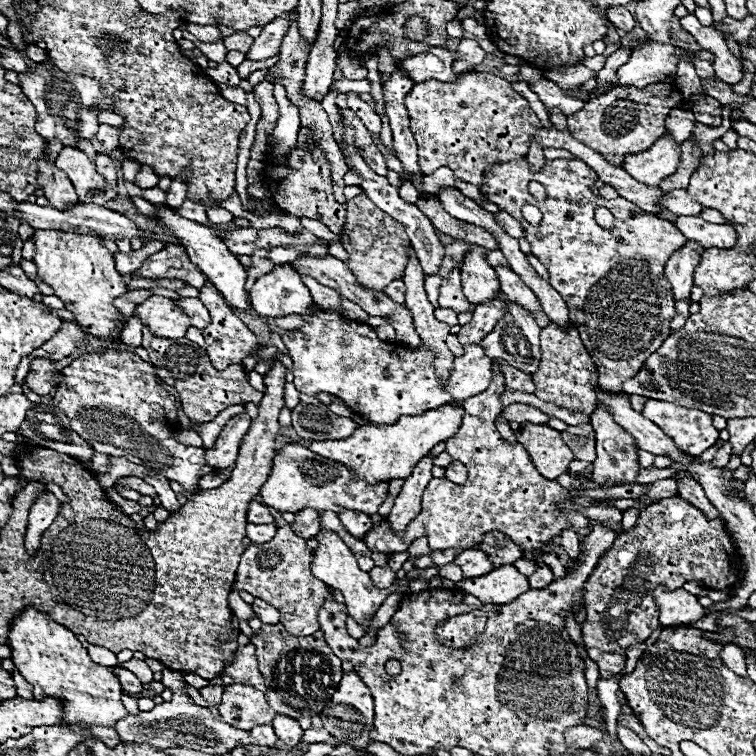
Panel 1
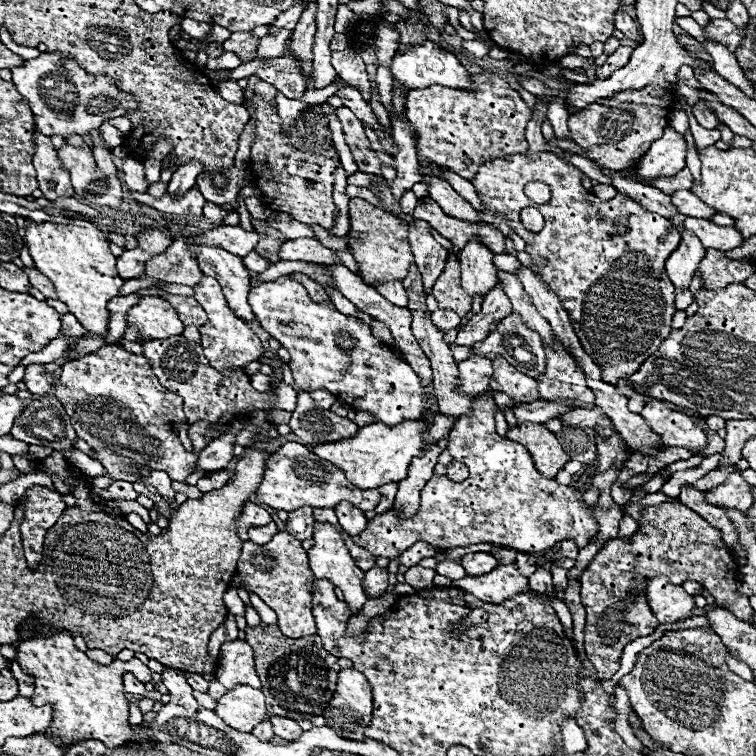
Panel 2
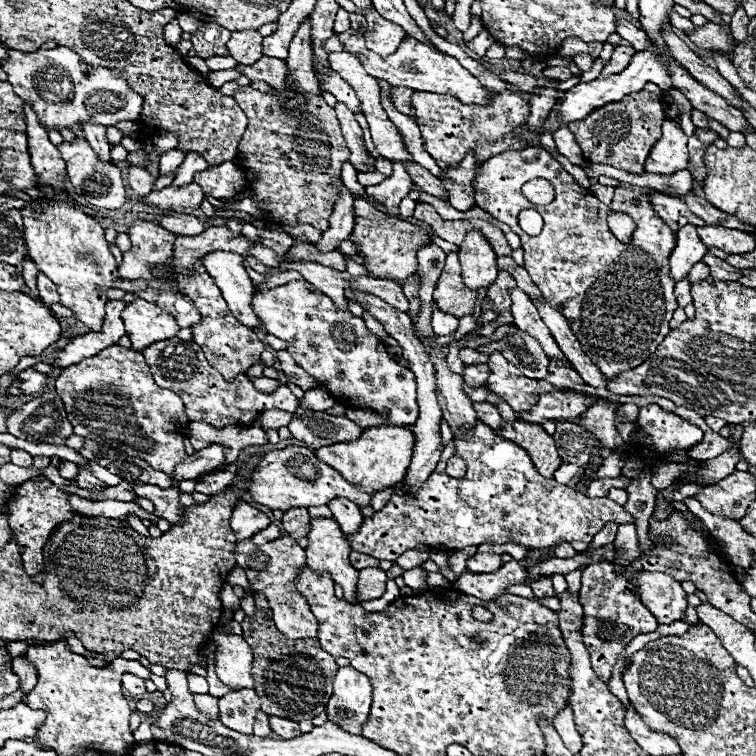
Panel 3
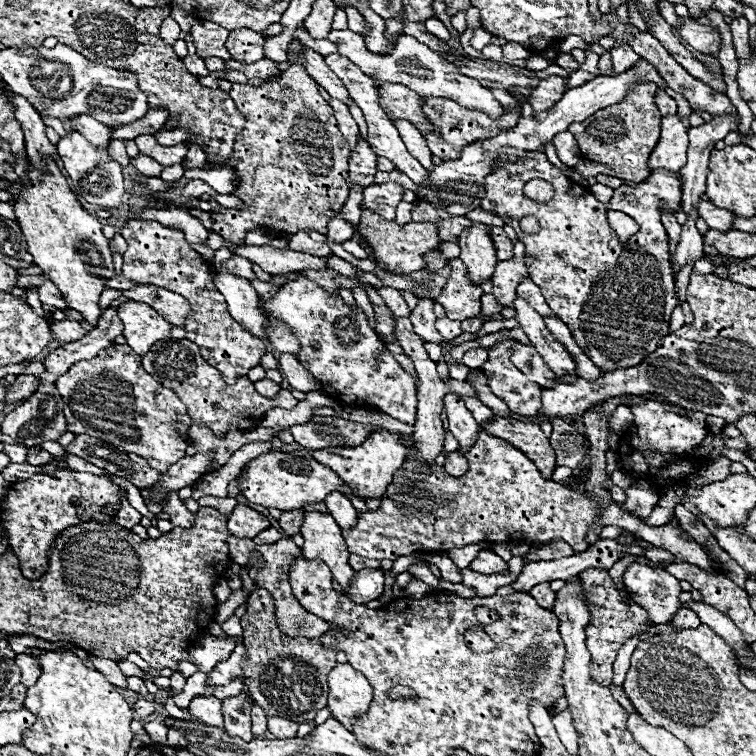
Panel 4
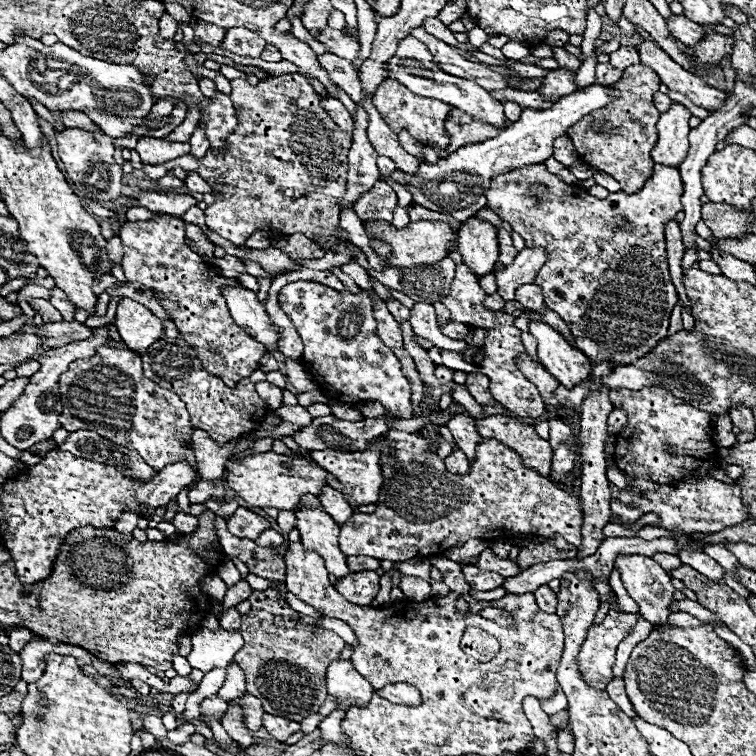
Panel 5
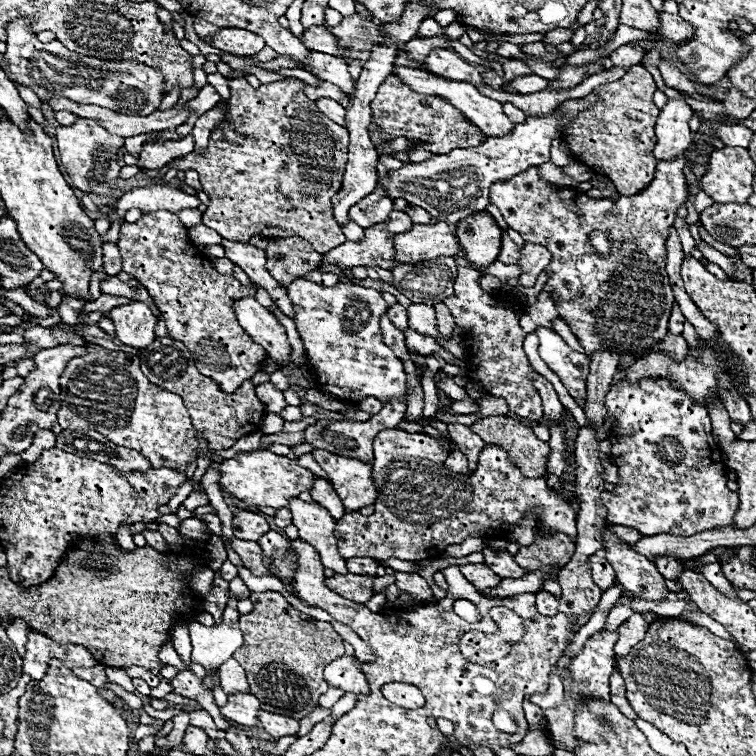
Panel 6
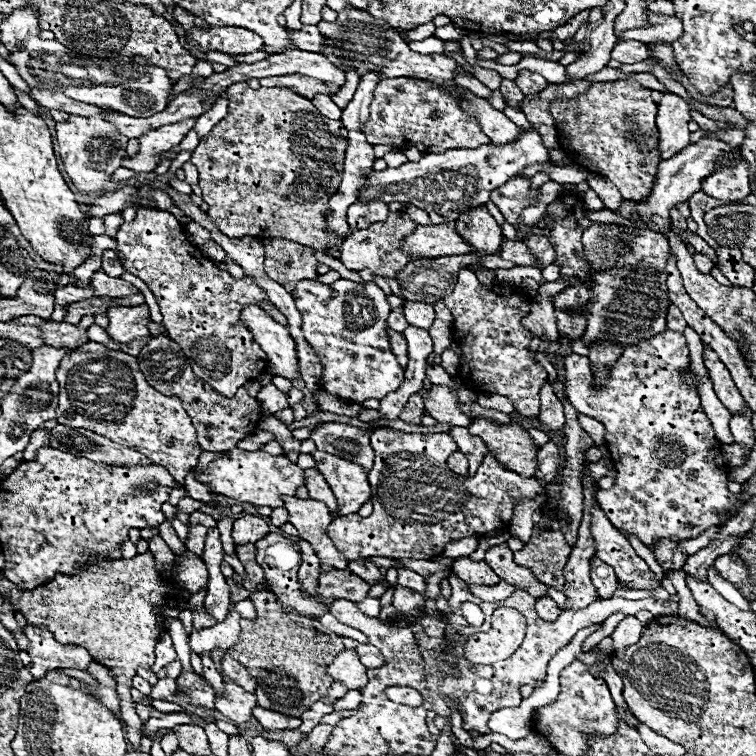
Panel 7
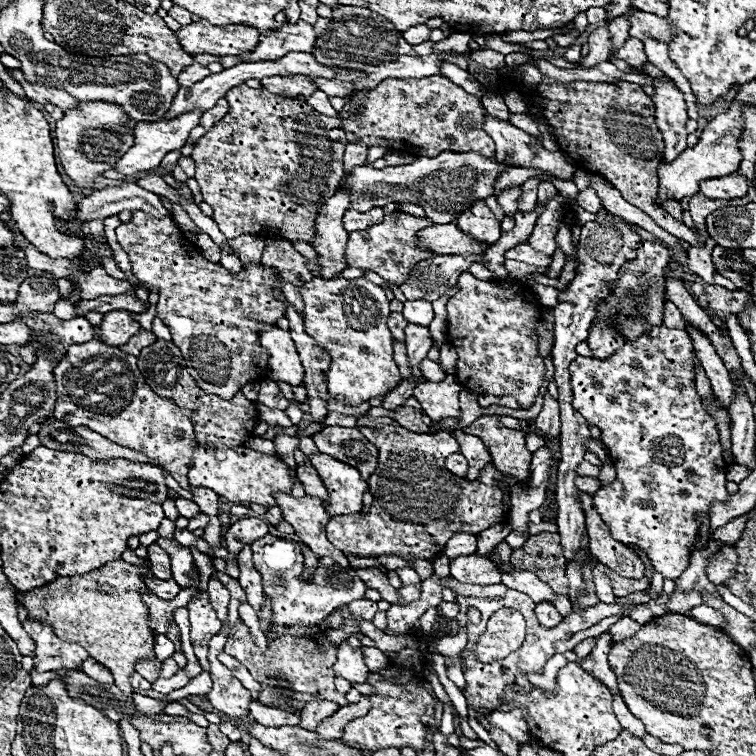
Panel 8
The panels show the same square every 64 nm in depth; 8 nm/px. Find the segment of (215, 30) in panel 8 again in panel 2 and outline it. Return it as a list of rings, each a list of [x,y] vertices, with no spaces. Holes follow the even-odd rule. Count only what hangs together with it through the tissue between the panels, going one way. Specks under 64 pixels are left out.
[[[232,32],[232,36],[222,44],[226,52],[234,52],[242,62],[256,60],[256,48],[260,38],[252,32]]]

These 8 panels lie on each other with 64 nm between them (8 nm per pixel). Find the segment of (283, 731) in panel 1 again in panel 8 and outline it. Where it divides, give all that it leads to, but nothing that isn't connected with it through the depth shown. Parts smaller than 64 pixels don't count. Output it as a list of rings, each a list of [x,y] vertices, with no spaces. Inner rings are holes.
[[[250,702],[250,718],[264,726],[294,726],[300,722],[298,714],[284,712],[272,706],[264,706],[260,702]]]

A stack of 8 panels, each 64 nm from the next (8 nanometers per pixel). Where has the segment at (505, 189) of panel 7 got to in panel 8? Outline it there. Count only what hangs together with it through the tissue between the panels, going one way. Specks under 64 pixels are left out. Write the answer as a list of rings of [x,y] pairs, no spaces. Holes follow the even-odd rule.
[[[512,188],[512,190],[502,192],[502,194],[498,196],[498,202],[502,204],[502,208],[504,208],[504,212],[506,212],[508,216],[514,216],[514,214],[516,214],[516,200],[518,200],[518,194],[520,194],[520,188]]]

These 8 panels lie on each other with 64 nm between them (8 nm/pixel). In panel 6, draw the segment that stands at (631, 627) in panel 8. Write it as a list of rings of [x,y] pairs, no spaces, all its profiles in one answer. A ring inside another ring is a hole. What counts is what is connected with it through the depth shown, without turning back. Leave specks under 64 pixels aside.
[[[632,614],[630,620],[626,620],[626,622],[616,630],[616,632],[618,632],[618,640],[616,640],[616,644],[614,644],[616,656],[626,656],[626,654],[630,652],[630,648],[644,638],[646,626],[648,626],[648,624],[644,622],[644,618],[642,618],[640,614]]]

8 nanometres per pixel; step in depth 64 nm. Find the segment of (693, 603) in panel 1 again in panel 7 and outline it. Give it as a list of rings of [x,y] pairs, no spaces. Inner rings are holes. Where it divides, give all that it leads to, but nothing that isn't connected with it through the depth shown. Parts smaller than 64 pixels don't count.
[[[598,506],[592,510],[590,532],[594,538],[596,556],[614,568],[620,582],[626,582],[636,590],[658,588],[648,564],[634,552],[630,542],[618,530],[614,530],[614,526],[610,526],[608,518]]]

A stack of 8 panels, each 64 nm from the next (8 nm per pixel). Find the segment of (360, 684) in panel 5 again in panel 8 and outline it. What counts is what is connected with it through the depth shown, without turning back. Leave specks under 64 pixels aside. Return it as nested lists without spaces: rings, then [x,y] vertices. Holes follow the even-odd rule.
[[[342,642],[338,646],[338,660],[334,664],[334,672],[346,680],[354,682],[366,682],[368,678],[368,666],[364,664],[362,648],[354,648],[348,642]]]

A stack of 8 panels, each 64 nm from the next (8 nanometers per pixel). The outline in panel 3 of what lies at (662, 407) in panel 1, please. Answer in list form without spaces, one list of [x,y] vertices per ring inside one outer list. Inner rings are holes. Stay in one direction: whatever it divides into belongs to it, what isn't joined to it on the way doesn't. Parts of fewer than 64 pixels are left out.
[[[648,404],[638,412],[638,426],[648,438],[640,444],[628,446],[632,458],[638,458],[644,466],[652,460],[660,460],[672,450],[690,450],[702,442],[702,430],[680,416],[662,410],[658,404]]]

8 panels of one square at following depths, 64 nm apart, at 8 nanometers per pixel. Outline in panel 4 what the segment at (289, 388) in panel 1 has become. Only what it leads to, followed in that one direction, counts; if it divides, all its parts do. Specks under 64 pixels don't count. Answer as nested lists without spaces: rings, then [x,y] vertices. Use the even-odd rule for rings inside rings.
[[[182,338],[182,340],[158,340],[150,352],[142,358],[142,366],[148,374],[152,374],[162,386],[174,390],[178,394],[178,398],[182,398],[182,402],[188,406],[188,414],[192,418],[194,424],[206,426],[214,432],[214,436],[222,438],[224,434],[228,434],[230,430],[252,430],[260,424],[262,416],[274,408],[294,408],[298,404],[298,400],[292,396],[290,390],[282,388],[282,394],[278,394],[278,398],[268,400],[262,398],[256,390],[254,384],[242,376],[238,378],[238,382],[234,386],[228,386],[222,376],[218,374],[218,370],[214,370],[212,366],[208,366],[202,358],[200,358],[200,350],[198,346],[194,346],[194,342]]]

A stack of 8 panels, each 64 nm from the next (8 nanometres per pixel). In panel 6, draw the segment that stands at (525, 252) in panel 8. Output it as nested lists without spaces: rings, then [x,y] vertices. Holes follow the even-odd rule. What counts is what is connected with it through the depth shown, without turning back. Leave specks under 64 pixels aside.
[[[506,232],[502,234],[502,250],[500,250],[500,262],[504,264],[516,264],[522,256],[522,246],[516,246],[512,240],[508,240]]]

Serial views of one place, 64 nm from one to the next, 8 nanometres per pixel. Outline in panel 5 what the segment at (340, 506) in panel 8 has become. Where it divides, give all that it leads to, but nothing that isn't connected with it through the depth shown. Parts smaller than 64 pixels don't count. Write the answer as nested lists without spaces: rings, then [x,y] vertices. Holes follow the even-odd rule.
[[[376,438],[372,442],[372,448],[368,448],[366,452],[338,452],[338,450],[312,450],[312,460],[316,464],[320,464],[326,472],[330,472],[340,484],[342,484],[342,494],[346,498],[346,502],[356,508],[356,506],[364,506],[364,504],[376,504],[380,488],[382,488],[382,470],[380,470],[380,450],[390,452],[388,442]]]

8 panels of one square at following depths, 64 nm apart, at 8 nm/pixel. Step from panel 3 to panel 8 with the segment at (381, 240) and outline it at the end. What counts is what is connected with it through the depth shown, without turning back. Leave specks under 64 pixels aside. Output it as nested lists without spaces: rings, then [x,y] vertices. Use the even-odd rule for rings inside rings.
[[[456,222],[434,224],[418,234],[420,244],[434,254],[482,254],[488,246],[464,234]]]

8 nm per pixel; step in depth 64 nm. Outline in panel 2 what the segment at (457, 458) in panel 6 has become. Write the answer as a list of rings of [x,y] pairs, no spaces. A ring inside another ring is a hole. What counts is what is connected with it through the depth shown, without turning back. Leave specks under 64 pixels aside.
[[[452,460],[450,464],[448,464],[448,478],[450,480],[466,480],[468,478],[468,468],[462,464],[462,462],[458,462],[458,460]]]

